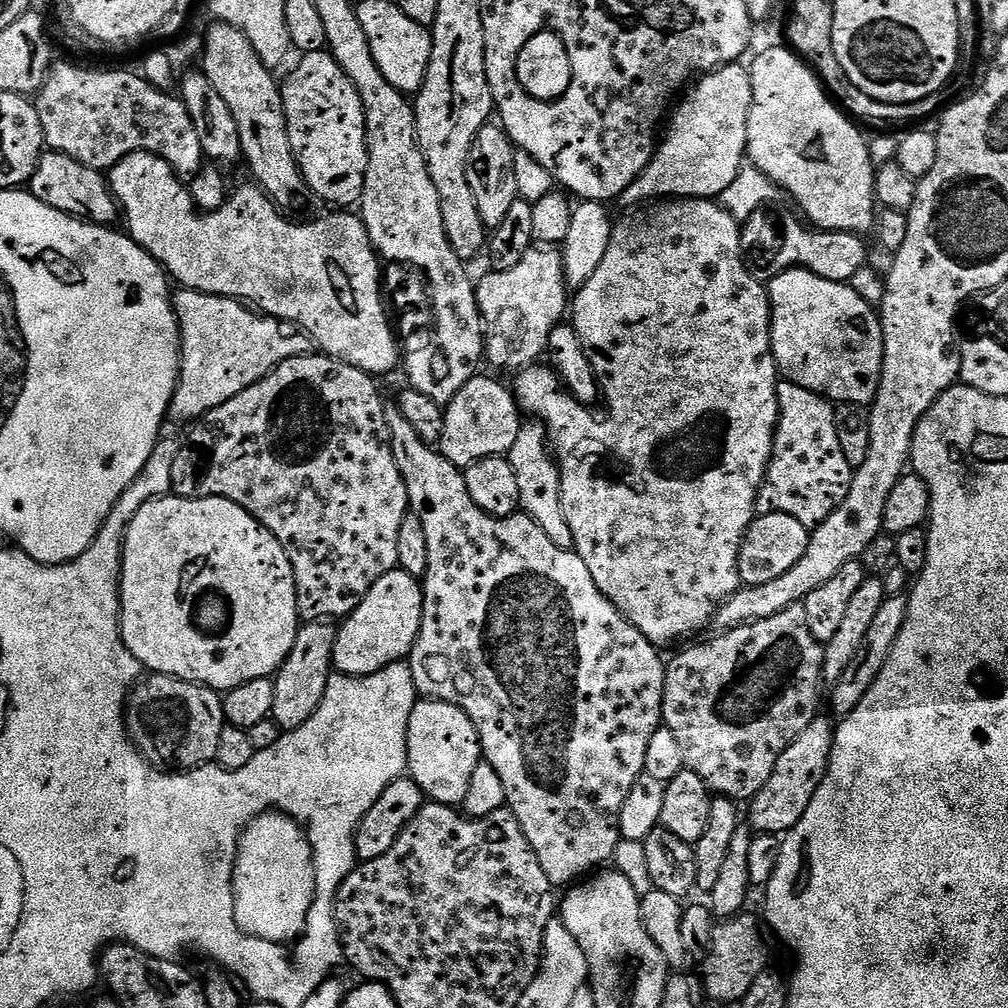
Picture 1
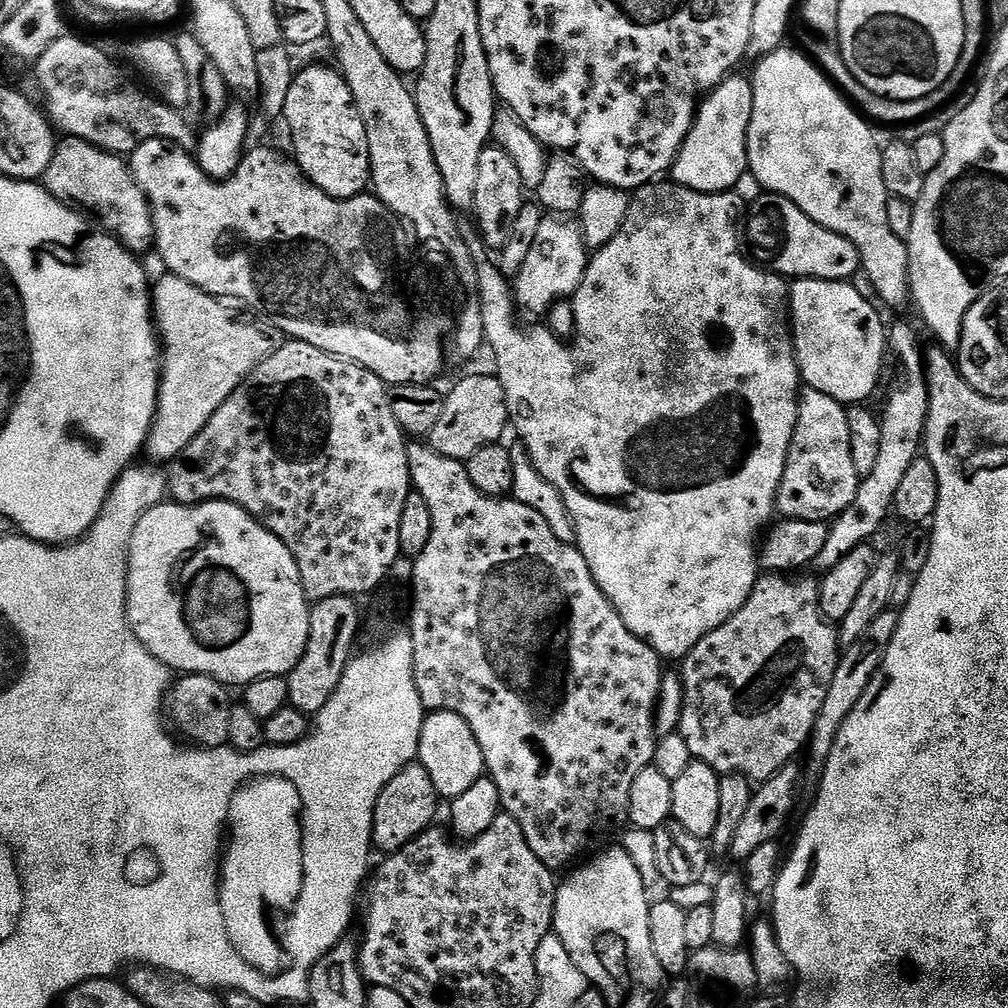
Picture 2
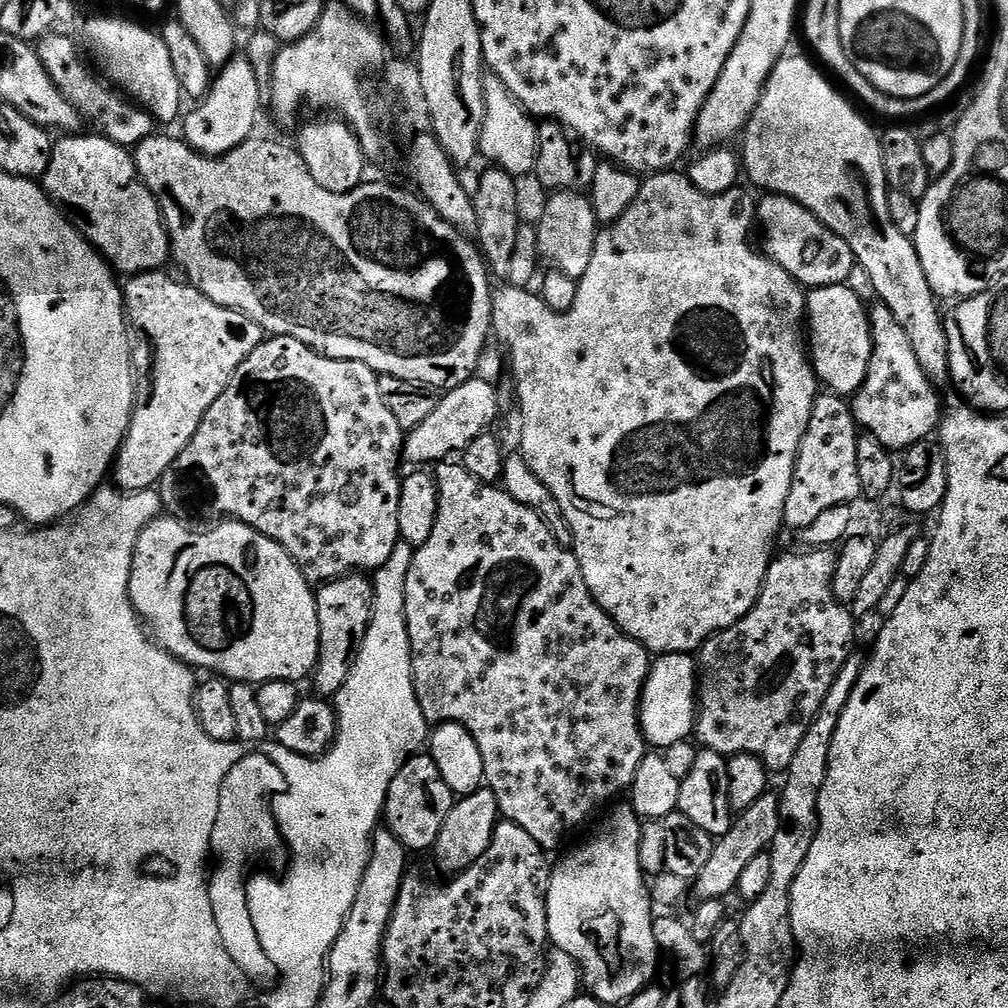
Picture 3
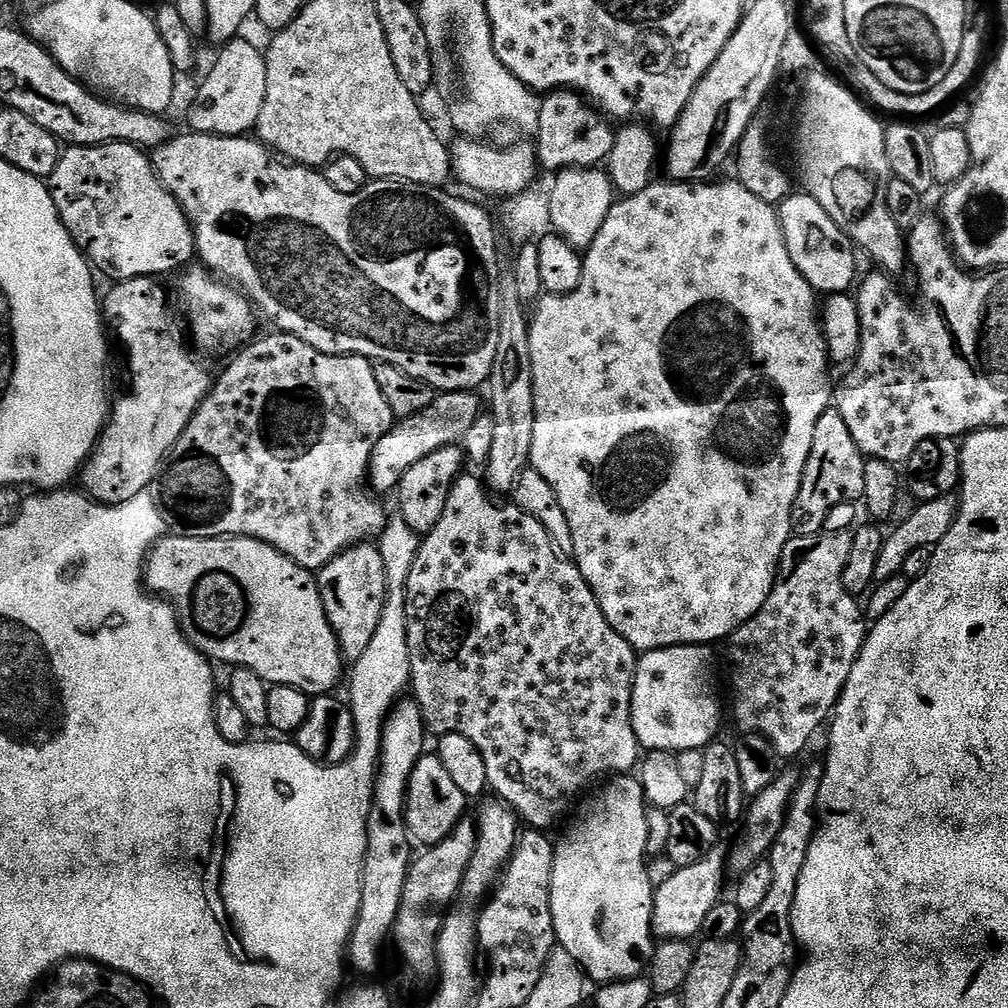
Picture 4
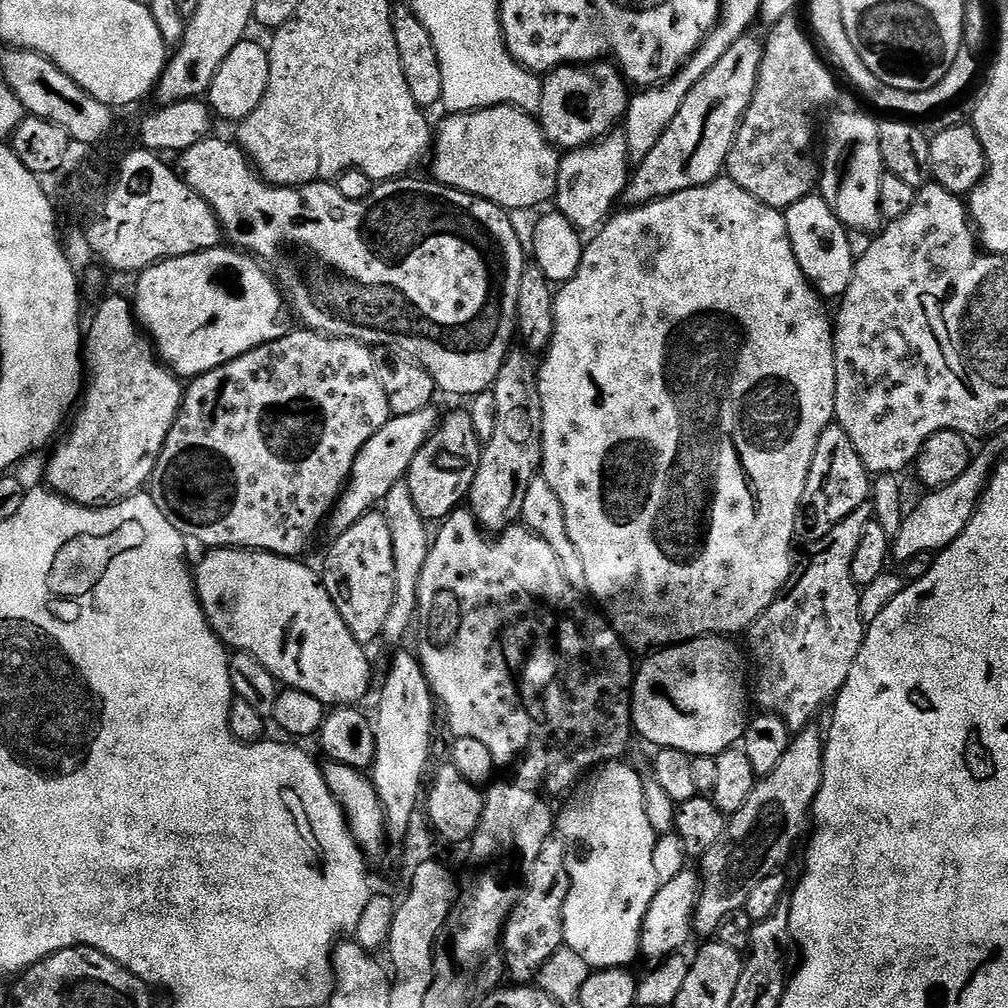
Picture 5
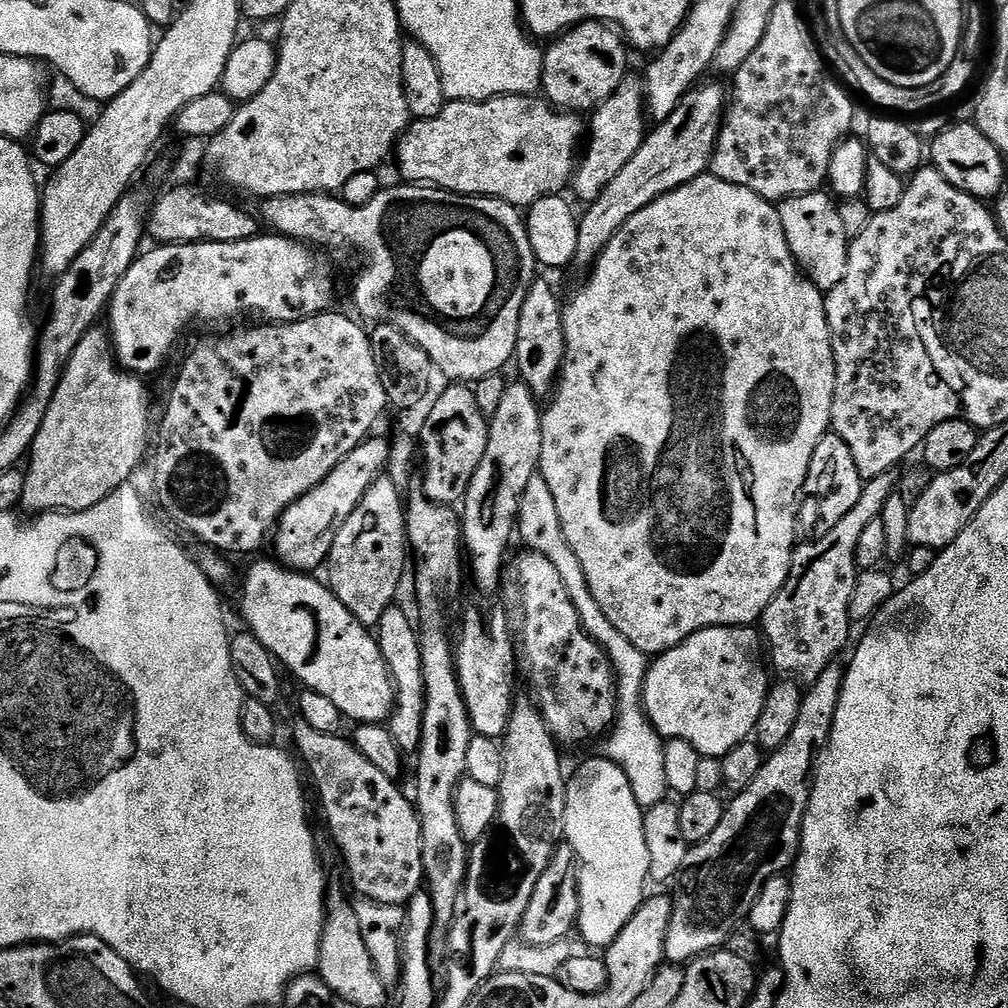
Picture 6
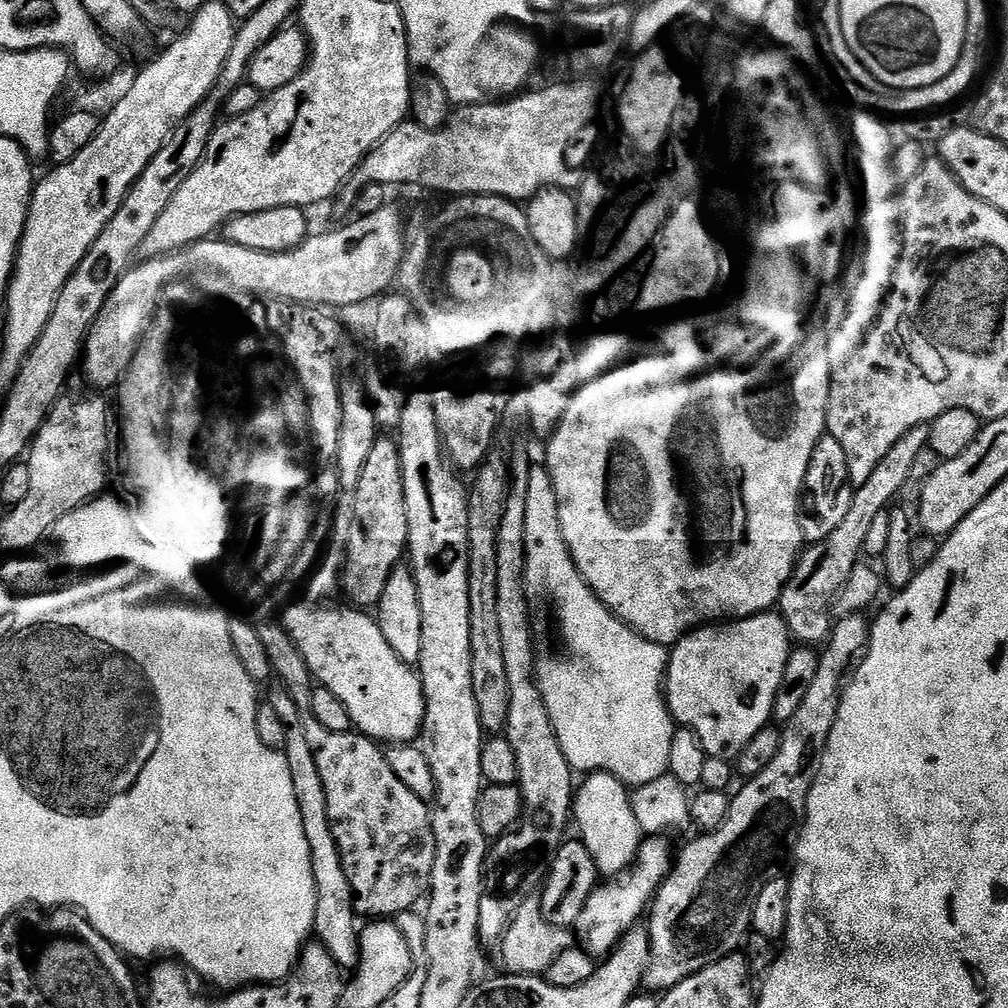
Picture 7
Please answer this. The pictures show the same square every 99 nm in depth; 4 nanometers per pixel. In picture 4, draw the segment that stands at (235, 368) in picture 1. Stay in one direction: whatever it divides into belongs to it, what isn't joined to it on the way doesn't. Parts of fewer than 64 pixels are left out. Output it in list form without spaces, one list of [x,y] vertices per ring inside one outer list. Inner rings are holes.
[[[139,276],[113,283],[112,289],[102,296],[102,315],[107,331],[113,337],[120,336],[120,344],[124,347],[124,364],[128,367],[128,392],[122,393],[117,400],[115,397],[104,432],[82,469],[83,491],[97,504],[130,502],[130,498],[149,491],[161,462],[174,442],[178,442],[182,430],[186,430],[190,418],[204,402],[208,389],[214,383],[213,373],[208,373],[192,357],[193,349],[190,344],[188,349],[188,344],[184,341],[185,325],[176,321],[176,316],[168,305],[168,292],[160,284],[163,283],[159,279]]]

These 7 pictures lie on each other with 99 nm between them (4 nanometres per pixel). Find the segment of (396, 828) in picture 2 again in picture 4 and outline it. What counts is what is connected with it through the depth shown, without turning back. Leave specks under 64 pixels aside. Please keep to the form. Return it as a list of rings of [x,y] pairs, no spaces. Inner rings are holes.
[[[425,754],[421,756],[414,774],[410,774],[410,786],[406,794],[406,826],[408,834],[417,845],[432,848],[450,835],[461,820],[470,804],[470,798],[458,790],[457,784],[450,779],[446,766],[442,766],[439,756]]]

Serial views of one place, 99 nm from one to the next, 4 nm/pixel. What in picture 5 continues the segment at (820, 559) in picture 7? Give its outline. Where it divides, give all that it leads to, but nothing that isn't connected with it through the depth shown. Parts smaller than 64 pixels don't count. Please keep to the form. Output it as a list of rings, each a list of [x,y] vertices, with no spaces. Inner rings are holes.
[[[868,506],[854,510],[854,514],[838,522],[838,526],[834,526],[826,538],[811,541],[800,560],[798,556],[795,561],[776,601],[747,629],[748,648],[752,651],[750,664],[756,667],[755,703],[757,700],[765,713],[782,718],[793,734],[807,727],[816,711],[840,693],[840,687],[846,682],[850,670],[856,666],[858,650],[864,647],[866,622],[860,613],[860,588],[850,574],[850,562],[854,562],[854,550],[858,550],[858,541],[862,539],[862,526],[866,526],[873,516]]]

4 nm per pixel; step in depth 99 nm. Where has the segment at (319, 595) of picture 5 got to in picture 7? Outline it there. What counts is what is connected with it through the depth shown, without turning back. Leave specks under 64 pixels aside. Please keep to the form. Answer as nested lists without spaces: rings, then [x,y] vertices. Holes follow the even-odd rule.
[[[303,603],[292,604],[282,612],[282,623],[294,646],[302,654],[306,666],[312,671],[313,681],[330,690],[334,698],[338,698],[338,702],[346,706],[357,733],[369,736],[384,746],[412,744],[419,737],[424,721],[424,695],[417,669],[411,664],[402,663],[398,654],[390,650],[382,630],[367,611],[357,610],[352,606],[328,608],[332,606]]]

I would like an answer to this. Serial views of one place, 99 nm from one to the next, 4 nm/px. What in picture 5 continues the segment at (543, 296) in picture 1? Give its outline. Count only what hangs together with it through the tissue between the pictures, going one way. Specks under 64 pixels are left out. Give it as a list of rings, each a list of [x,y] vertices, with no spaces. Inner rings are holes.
[[[613,131],[599,142],[587,144],[585,148],[565,151],[560,158],[554,197],[555,211],[561,212],[577,230],[599,229],[617,207],[616,200],[618,204],[623,197],[629,175],[630,161],[623,131]]]

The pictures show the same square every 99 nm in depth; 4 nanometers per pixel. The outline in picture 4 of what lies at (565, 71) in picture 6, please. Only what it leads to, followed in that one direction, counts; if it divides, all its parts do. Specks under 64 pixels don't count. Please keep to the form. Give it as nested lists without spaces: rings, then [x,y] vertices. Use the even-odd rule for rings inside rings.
[[[557,90],[547,93],[540,100],[534,147],[539,167],[543,171],[545,168],[549,174],[562,172],[566,168],[603,165],[610,150],[614,150],[615,137],[613,125],[595,107],[589,106],[579,92]]]

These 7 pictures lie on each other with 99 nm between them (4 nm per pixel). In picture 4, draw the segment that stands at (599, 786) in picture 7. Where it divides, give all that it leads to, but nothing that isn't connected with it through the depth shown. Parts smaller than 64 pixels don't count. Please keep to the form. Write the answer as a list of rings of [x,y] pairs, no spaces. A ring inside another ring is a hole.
[[[625,774],[609,779],[603,785],[604,789],[585,806],[580,812],[580,821],[565,834],[559,841],[555,841],[554,870],[552,871],[552,917],[554,930],[559,947],[569,952],[580,963],[589,981],[596,980],[597,985],[612,984],[616,980],[634,980],[645,971],[646,965],[651,961],[654,951],[654,933],[652,931],[652,898],[654,895],[654,882],[648,877],[649,865],[644,864],[644,856],[649,855],[648,850],[648,808],[644,798],[644,788],[635,775]]]

